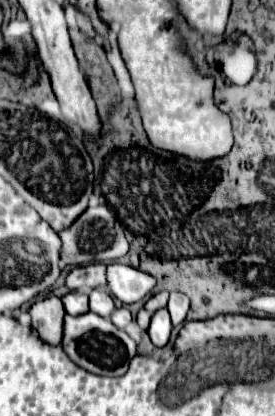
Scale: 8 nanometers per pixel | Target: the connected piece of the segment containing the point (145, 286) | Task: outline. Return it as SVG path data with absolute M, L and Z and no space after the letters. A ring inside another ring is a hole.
M113 262L107 266L107 286L111 294L119 298L123 304L133 304L145 298L153 290L155 278L127 264Z

